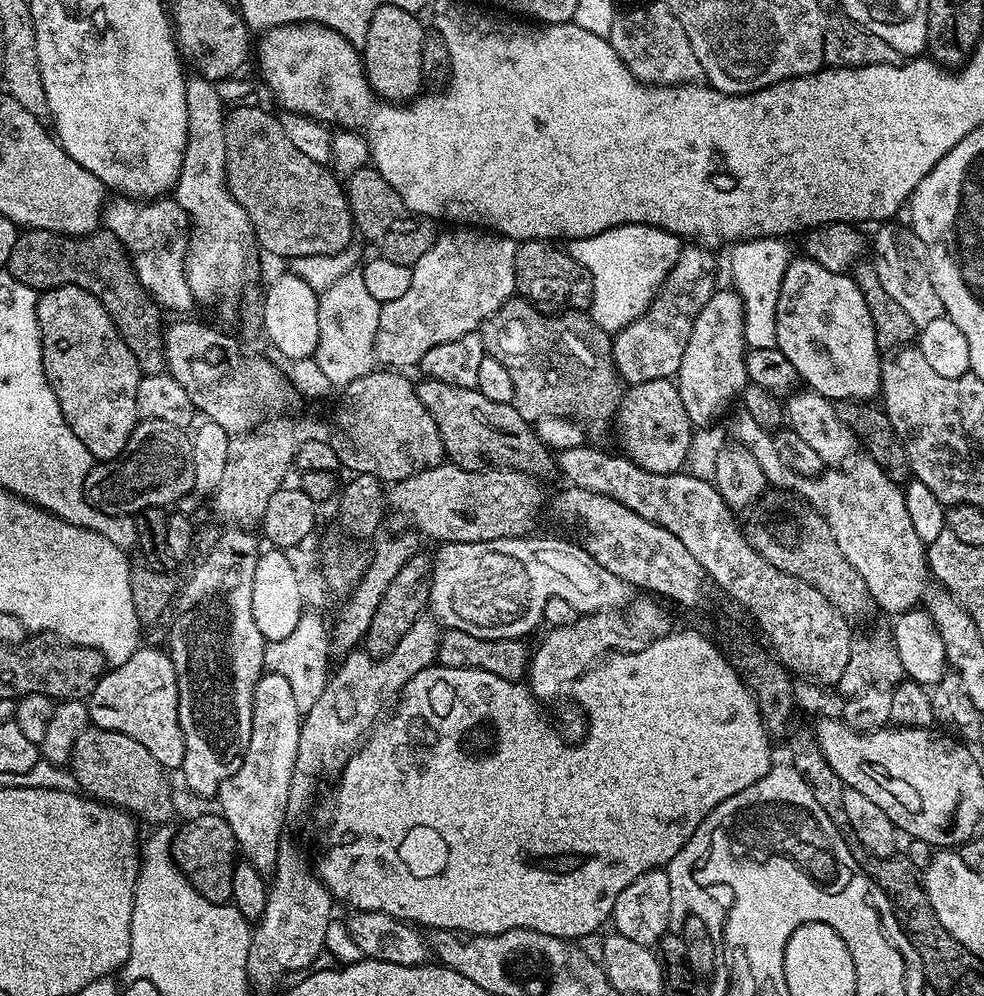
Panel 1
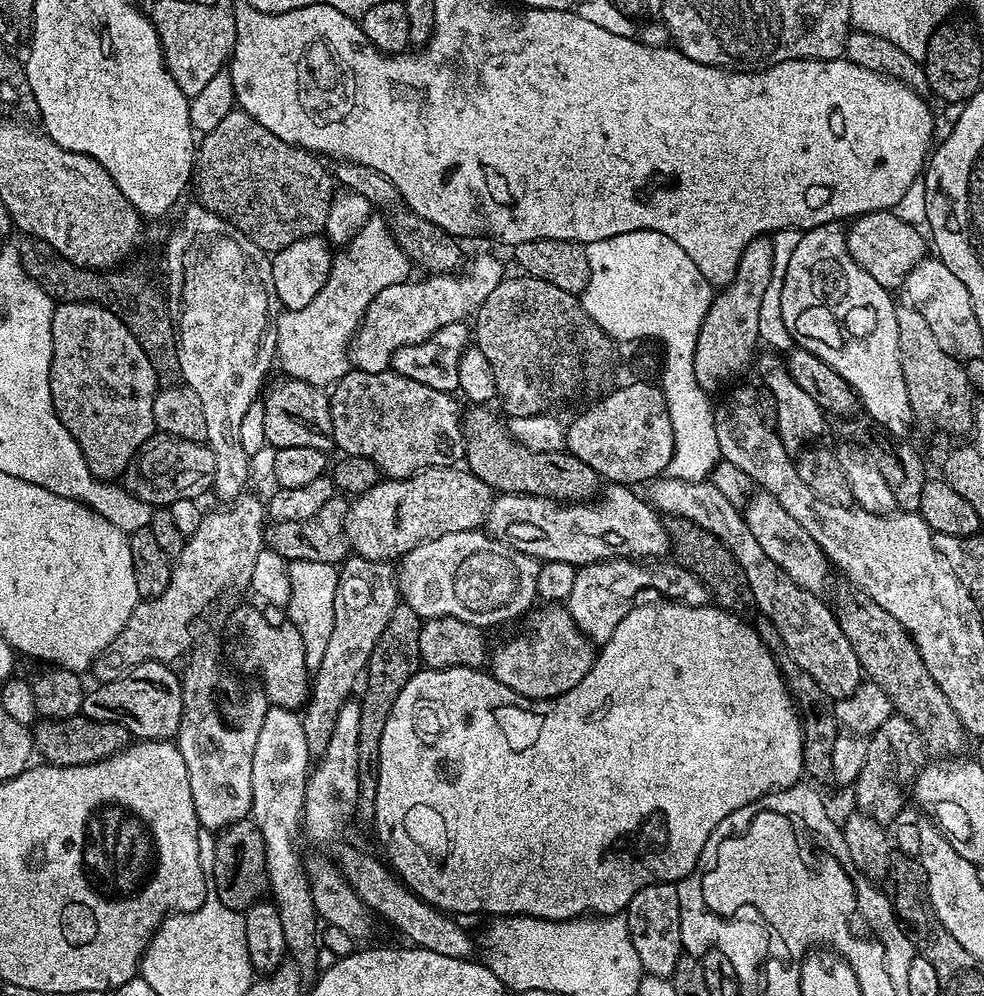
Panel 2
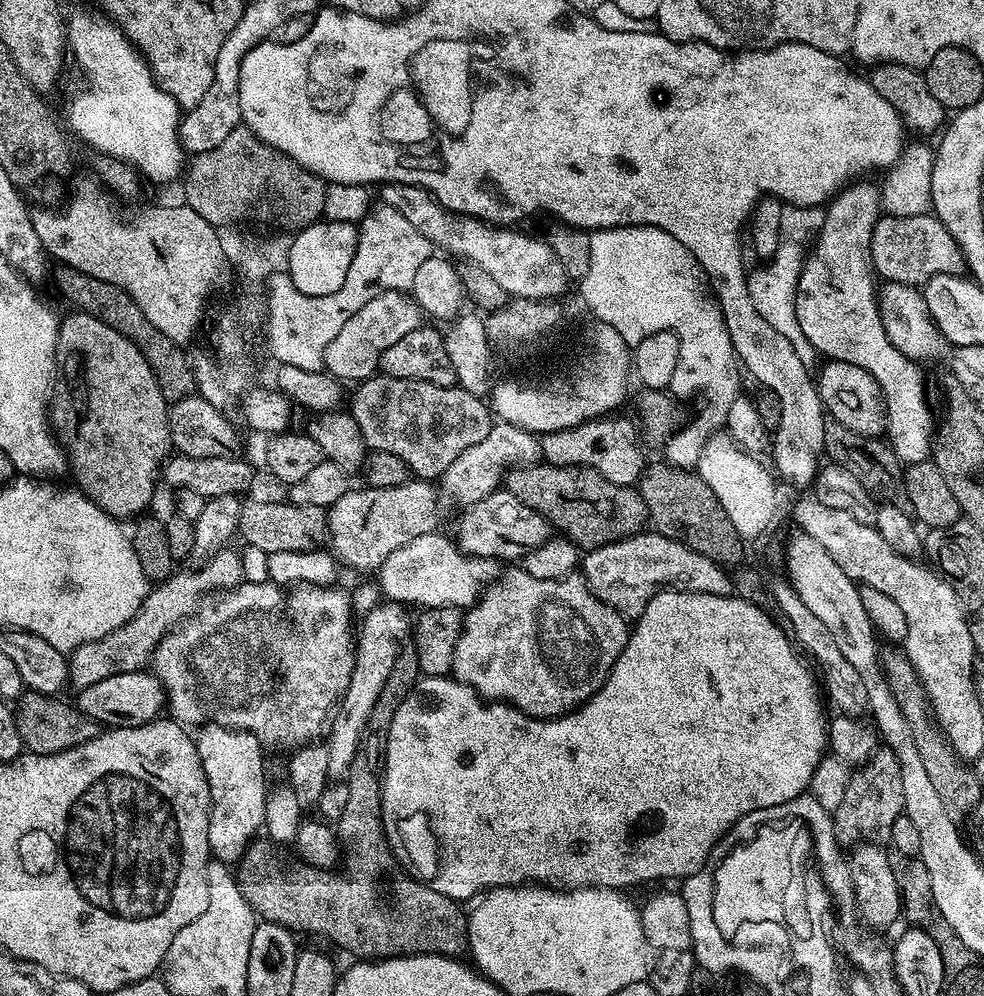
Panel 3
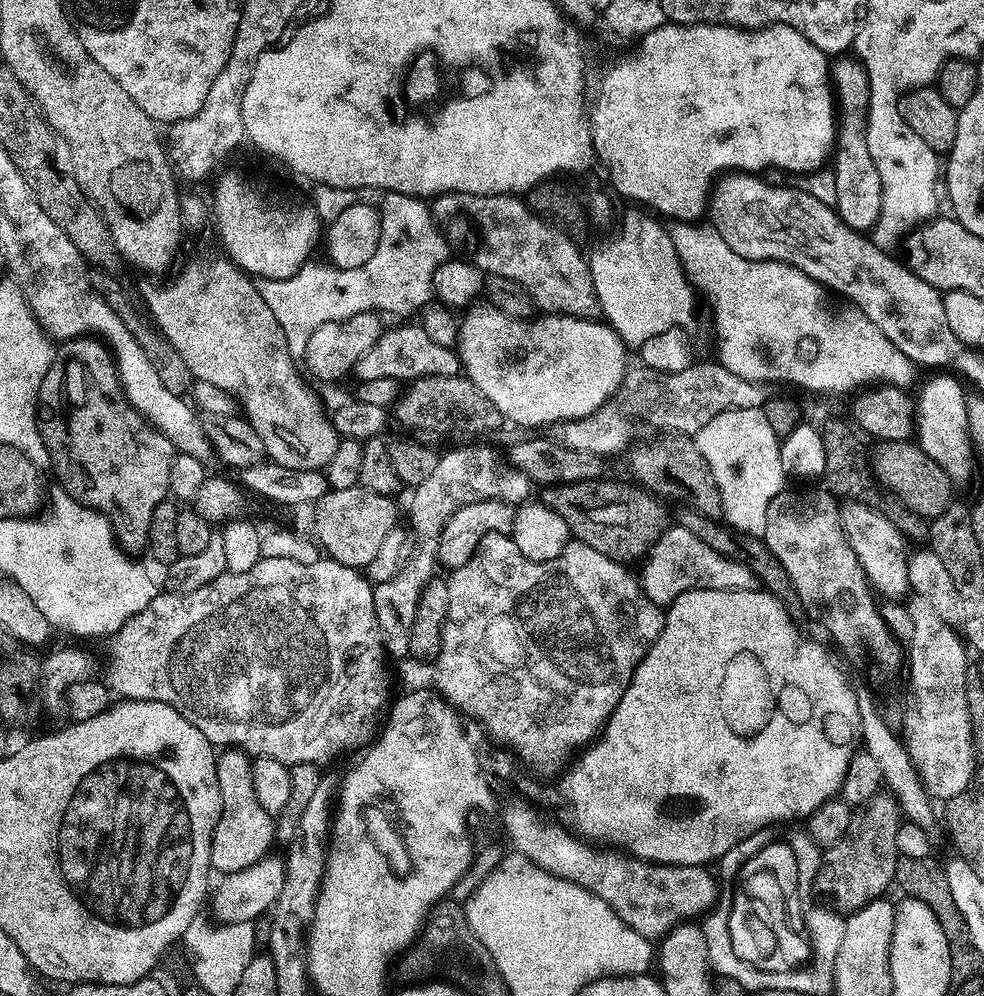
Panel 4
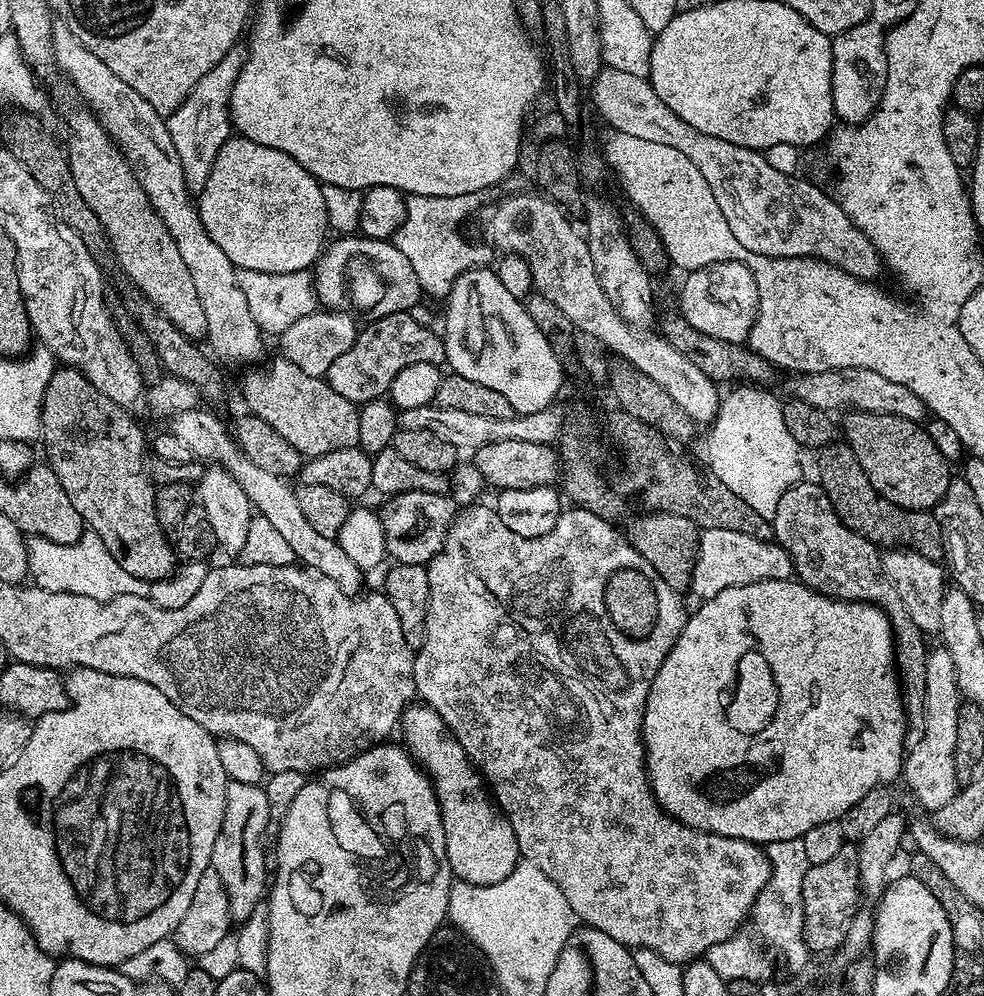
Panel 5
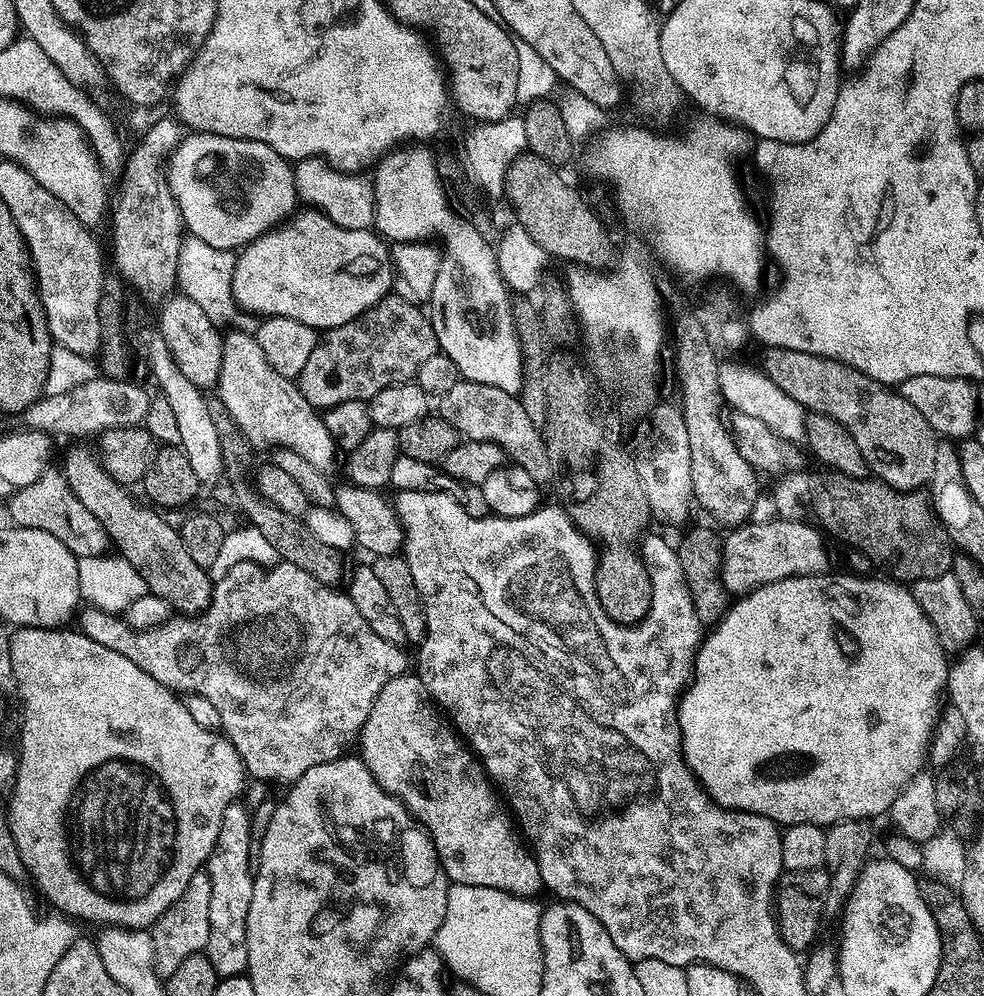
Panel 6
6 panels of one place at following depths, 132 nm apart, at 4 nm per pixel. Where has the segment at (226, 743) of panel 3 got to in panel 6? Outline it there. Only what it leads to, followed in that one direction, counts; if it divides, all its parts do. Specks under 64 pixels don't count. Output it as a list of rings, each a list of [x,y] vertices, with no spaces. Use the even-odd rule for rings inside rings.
[[[237,802],[232,804],[226,810],[224,815],[224,821],[222,822],[222,830],[218,830],[218,842],[216,843],[216,851],[208,857],[206,865],[206,871],[210,882],[210,938],[208,939],[208,945],[204,947],[204,955],[210,958],[210,966],[214,966],[217,977],[223,978],[226,976],[243,976],[248,971],[248,915],[250,914],[250,898],[254,894],[254,886],[252,881],[254,879],[254,833],[252,830],[252,815],[253,813],[247,808],[244,809],[243,803]]]

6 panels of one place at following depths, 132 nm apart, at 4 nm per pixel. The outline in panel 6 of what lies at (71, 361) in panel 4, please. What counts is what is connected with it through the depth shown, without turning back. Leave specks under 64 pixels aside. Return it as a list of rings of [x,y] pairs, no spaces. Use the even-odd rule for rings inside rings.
[[[88,448],[70,449],[64,456],[62,471],[70,490],[74,490],[74,498],[98,518],[111,547],[142,574],[142,582],[146,582],[151,595],[166,598],[180,614],[195,614],[208,607],[212,601],[213,577],[209,569],[198,566],[198,562],[190,558],[175,523],[167,524],[155,507],[139,504],[128,493],[131,491],[108,473],[101,457]]]

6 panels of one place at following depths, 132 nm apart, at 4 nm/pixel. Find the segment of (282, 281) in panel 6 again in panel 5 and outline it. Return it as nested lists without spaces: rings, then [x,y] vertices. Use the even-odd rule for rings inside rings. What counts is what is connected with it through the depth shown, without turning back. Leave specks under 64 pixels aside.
[[[348,234],[343,238],[336,238],[331,244],[332,241],[321,251],[320,259],[314,265],[314,291],[317,301],[325,309],[340,310],[345,307],[344,303],[348,300],[348,267],[352,260],[356,260],[360,268],[376,267],[377,274],[384,279],[384,289],[372,308],[373,317],[415,309],[415,304],[422,297],[418,274],[414,274],[414,266],[410,266],[406,254],[402,254],[402,250],[398,250],[392,240],[369,240],[366,236]]]

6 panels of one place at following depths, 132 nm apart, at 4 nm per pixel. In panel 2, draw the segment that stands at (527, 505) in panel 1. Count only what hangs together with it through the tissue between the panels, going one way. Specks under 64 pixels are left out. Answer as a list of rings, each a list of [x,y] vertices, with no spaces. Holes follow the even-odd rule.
[[[460,466],[427,468],[404,480],[384,478],[349,503],[344,530],[348,547],[367,560],[396,562],[414,546],[442,534],[477,531],[487,521],[493,499],[492,488]]]

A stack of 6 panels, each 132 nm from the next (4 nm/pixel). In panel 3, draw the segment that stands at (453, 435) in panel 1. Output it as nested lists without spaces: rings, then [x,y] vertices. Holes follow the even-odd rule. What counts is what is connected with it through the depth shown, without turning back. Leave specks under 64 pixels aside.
[[[529,464],[511,469],[502,481],[503,487],[518,502],[526,502],[530,510],[542,514],[557,533],[563,534],[573,544],[584,550],[602,547],[603,544],[625,540],[645,531],[649,523],[648,510],[635,487],[615,484],[592,468],[554,466],[553,464]]]

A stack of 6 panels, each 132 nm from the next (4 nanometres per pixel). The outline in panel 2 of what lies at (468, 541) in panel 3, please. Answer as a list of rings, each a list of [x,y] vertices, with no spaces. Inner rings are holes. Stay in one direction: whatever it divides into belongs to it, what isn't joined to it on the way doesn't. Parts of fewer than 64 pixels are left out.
[[[613,483],[607,487],[604,497],[603,492],[599,497],[600,504],[559,504],[541,496],[497,495],[488,511],[486,531],[498,542],[541,562],[557,560],[581,566],[606,560],[652,562],[667,557],[669,537],[661,513],[643,495],[635,496],[631,487]]]

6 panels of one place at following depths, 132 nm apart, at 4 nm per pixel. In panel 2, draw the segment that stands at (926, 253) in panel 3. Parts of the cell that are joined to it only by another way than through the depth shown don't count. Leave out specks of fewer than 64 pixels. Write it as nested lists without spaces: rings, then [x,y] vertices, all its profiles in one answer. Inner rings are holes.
[[[892,210],[867,212],[855,217],[847,225],[846,239],[848,252],[854,258],[854,262],[858,262],[858,266],[862,266],[862,270],[866,270],[866,274],[870,274],[874,282],[878,282],[878,286],[889,290],[899,289],[910,270],[914,270],[917,262],[926,256],[925,233],[915,224],[902,222],[902,218],[898,218]]]

